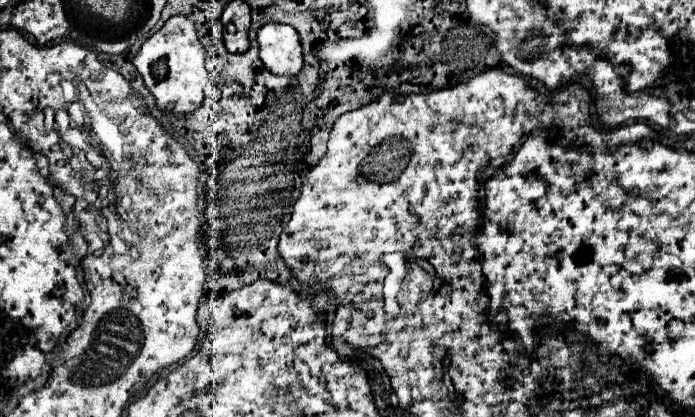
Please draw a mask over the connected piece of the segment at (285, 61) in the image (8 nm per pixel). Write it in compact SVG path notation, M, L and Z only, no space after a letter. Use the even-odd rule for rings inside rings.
M264 24L258 30L260 60L274 74L296 76L302 70L300 36L286 24Z

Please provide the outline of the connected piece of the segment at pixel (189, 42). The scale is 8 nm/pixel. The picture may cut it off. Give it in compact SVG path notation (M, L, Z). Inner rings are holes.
M186 14L172 16L152 38L148 38L142 44L140 52L134 58L134 66L138 68L146 88L152 92L162 112L174 112L178 116L184 116L202 104L204 88L210 82L210 72L206 66L206 50L200 42L196 22L190 16ZM160 58L166 58L168 62L168 74L164 80L156 80L156 76L152 74L152 64L158 62Z

